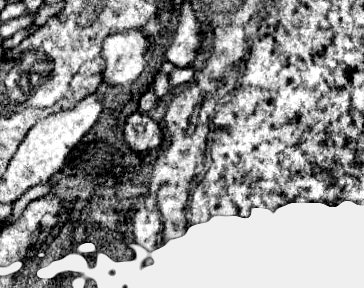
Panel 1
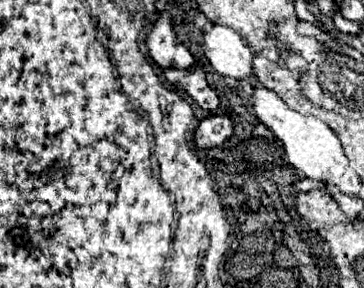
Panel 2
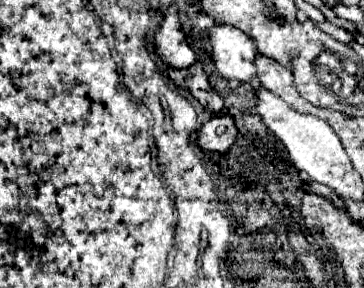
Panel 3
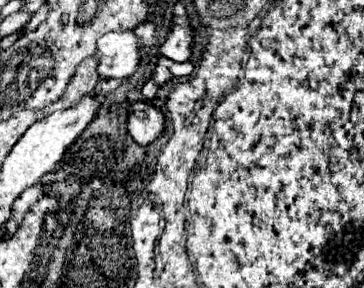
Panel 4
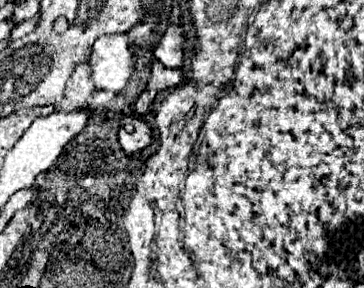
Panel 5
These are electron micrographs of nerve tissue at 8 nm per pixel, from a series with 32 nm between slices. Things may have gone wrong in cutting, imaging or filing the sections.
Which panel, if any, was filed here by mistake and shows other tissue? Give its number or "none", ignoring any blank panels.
none

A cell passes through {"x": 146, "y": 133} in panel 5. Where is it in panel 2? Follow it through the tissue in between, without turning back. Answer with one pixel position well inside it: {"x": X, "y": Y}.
{"x": 214, "y": 130}

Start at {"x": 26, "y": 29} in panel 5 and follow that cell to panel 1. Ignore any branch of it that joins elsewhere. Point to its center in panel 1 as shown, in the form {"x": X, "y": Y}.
{"x": 45, "y": 13}

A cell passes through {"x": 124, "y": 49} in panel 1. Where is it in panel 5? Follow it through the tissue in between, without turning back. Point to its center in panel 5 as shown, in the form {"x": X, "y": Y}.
{"x": 110, "y": 64}

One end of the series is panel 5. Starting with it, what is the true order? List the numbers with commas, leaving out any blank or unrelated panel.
5, 4, 1, 3, 2

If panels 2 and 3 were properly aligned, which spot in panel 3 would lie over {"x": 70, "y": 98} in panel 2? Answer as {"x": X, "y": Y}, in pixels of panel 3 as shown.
{"x": 71, "y": 99}

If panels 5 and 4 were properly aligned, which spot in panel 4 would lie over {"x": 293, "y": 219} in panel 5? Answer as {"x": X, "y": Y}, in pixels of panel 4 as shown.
{"x": 293, "y": 220}

